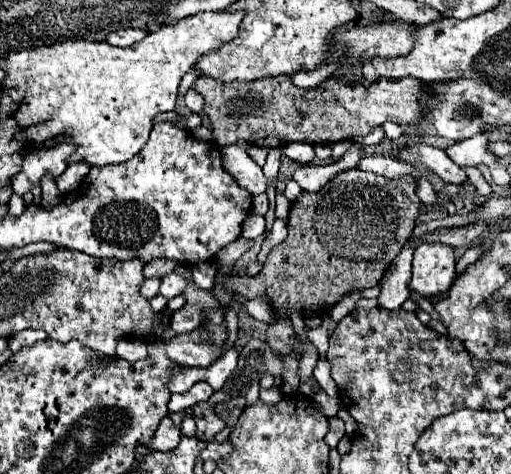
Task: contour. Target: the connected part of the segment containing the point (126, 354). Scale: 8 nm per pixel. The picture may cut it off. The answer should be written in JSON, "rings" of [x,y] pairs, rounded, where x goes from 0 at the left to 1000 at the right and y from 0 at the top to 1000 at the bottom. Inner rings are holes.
{"rings":[[[235,717],[231,726],[231,751],[247,764],[270,764],[282,759],[286,747],[286,726],[274,717]]]}

